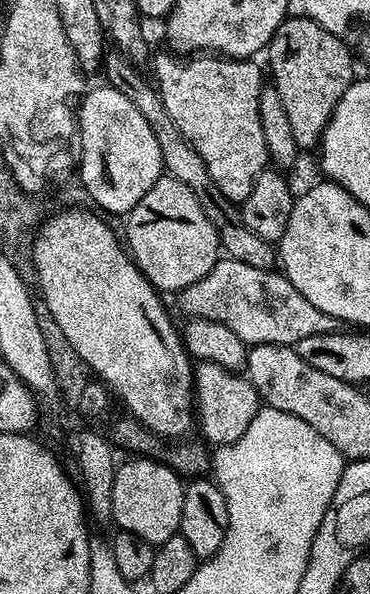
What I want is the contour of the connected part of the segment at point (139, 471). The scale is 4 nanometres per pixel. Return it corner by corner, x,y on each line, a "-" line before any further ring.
128,458
119,465
114,478
114,510
112,519
122,532
138,534
146,542
158,546
166,538
177,535
182,518
182,498
185,485
174,470
156,460

